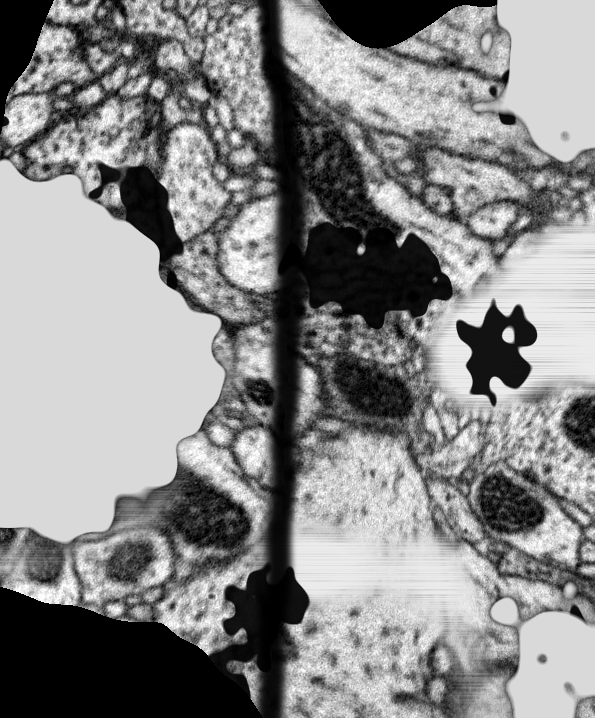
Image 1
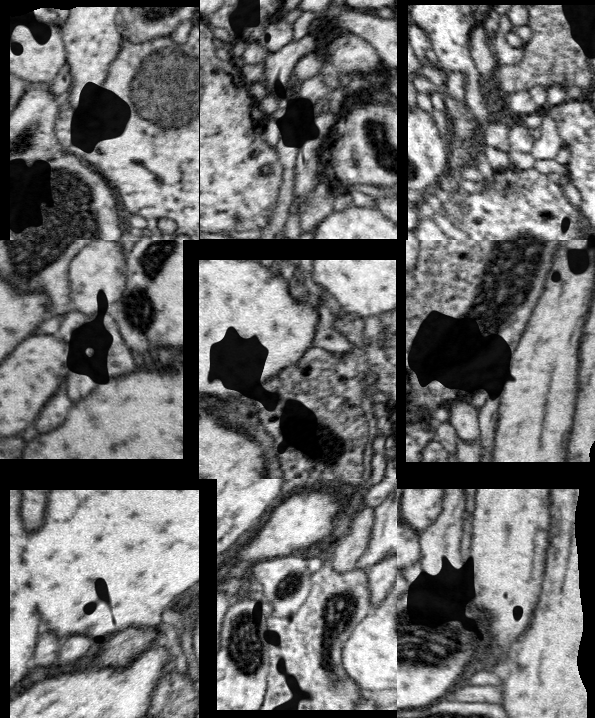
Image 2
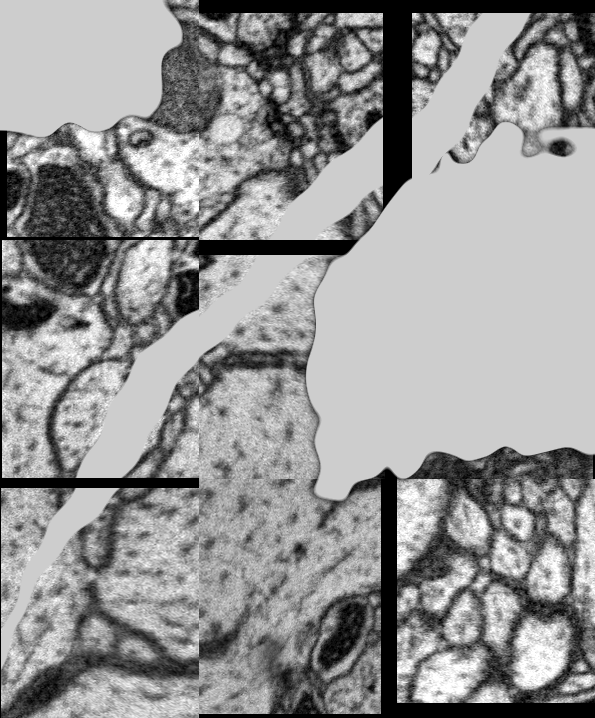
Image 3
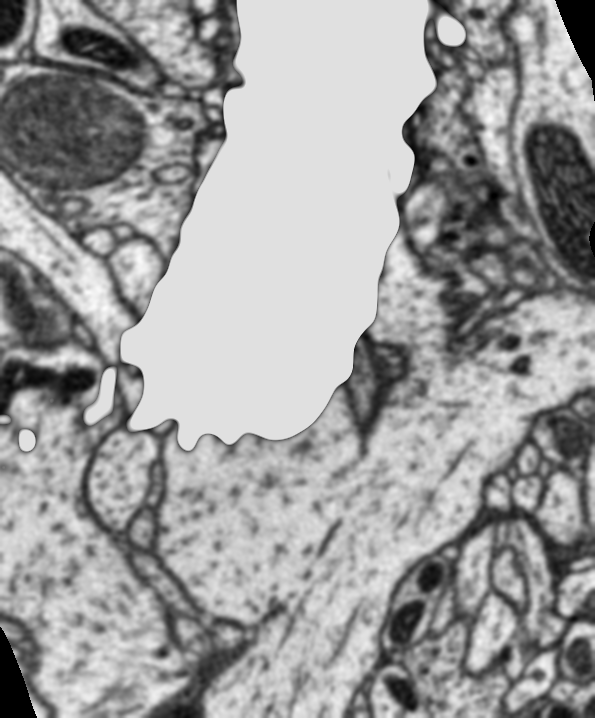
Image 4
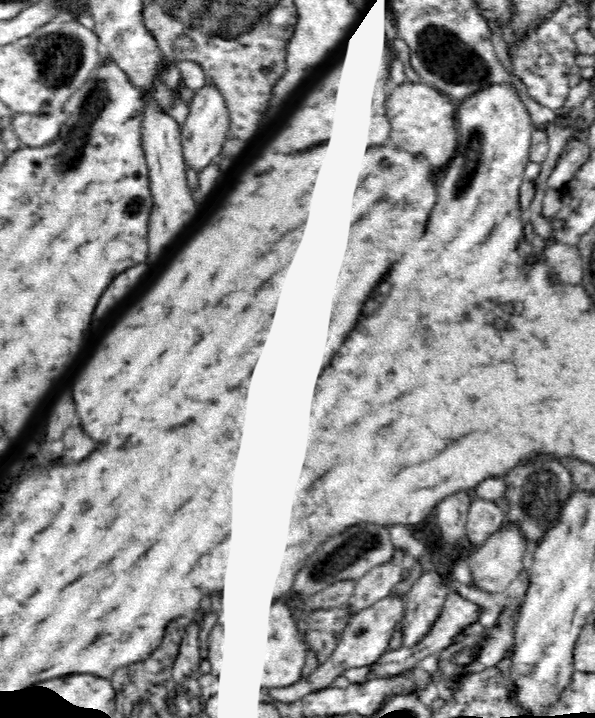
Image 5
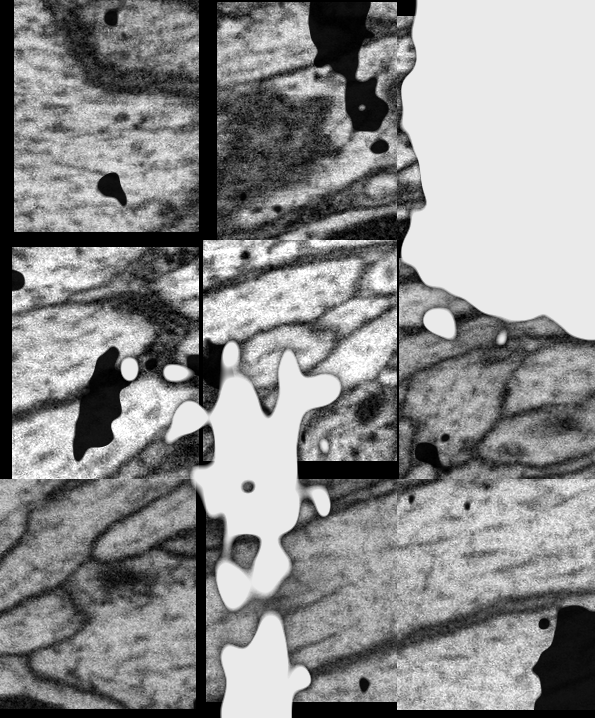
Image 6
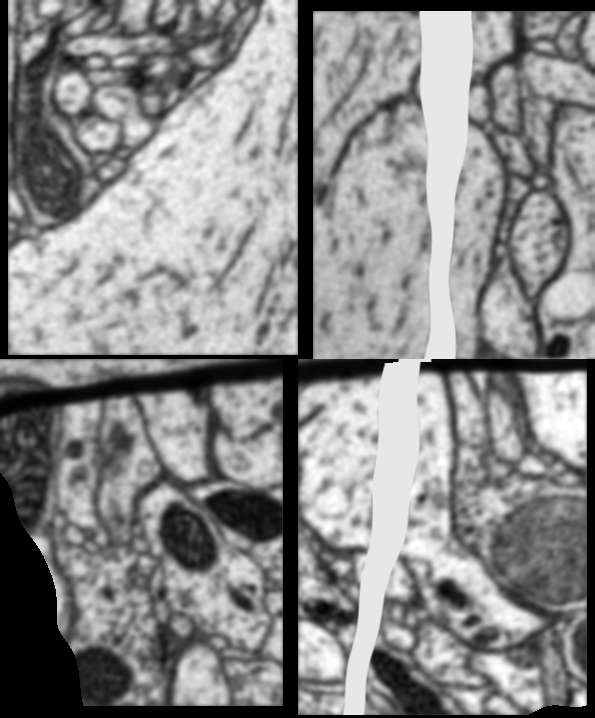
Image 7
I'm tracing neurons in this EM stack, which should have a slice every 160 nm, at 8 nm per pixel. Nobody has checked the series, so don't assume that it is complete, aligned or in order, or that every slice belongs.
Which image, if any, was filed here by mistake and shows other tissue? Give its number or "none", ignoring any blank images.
6

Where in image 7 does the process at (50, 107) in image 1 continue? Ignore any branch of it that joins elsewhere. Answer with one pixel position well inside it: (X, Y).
(308, 649)

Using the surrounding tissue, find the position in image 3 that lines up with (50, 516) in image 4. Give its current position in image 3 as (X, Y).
(23, 435)

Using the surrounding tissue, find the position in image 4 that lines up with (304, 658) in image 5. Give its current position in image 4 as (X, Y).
(436, 716)

